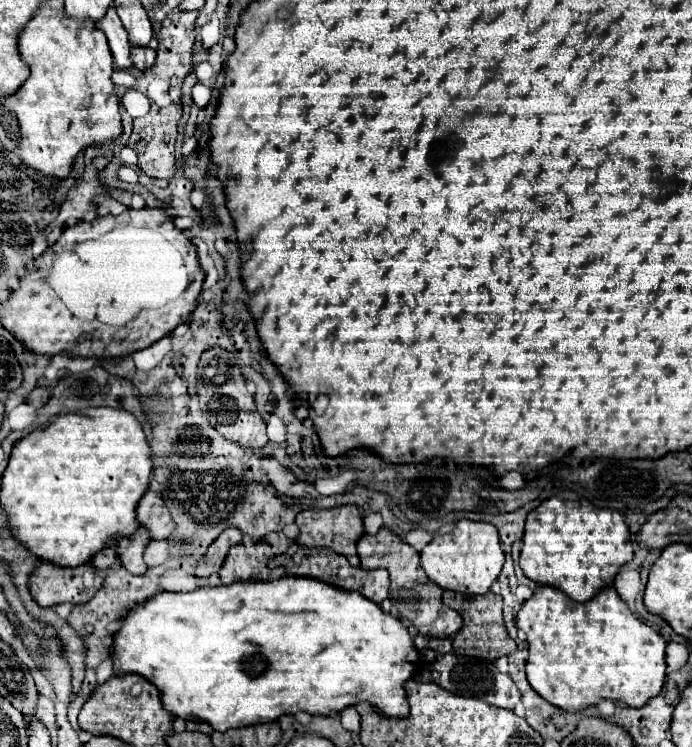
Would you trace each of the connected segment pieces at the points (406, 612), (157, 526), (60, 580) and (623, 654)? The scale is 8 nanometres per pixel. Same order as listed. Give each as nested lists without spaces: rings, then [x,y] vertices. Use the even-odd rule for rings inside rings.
[[[380,529],[376,535],[364,535],[358,541],[358,557],[360,557],[360,567],[370,571],[370,569],[388,569],[392,585],[390,585],[390,601],[394,611],[398,613],[400,619],[410,621],[420,635],[424,637],[452,637],[454,633],[460,631],[462,619],[456,611],[446,607],[442,603],[442,589],[426,577],[422,565],[420,565],[420,555],[414,547],[404,543],[396,533],[388,529]]]
[[[146,491],[136,507],[136,519],[140,521],[142,527],[148,529],[152,539],[166,539],[172,529],[176,527],[172,523],[172,517],[164,505],[164,501],[154,493]]]
[[[40,563],[28,579],[30,593],[40,607],[54,607],[58,603],[86,603],[96,595],[96,591],[88,589],[98,589],[100,583],[102,579],[92,567],[86,569],[86,565],[62,569],[50,563]]]
[[[540,585],[518,611],[516,627],[526,633],[528,641],[530,687],[548,703],[564,711],[582,711],[596,705],[600,699],[612,699],[614,703],[620,701],[628,707],[640,709],[662,691],[666,679],[666,641],[658,635],[656,629],[648,627],[632,615],[626,601],[620,599],[614,587],[602,589],[594,599],[586,603],[576,603],[568,599],[560,589]]]

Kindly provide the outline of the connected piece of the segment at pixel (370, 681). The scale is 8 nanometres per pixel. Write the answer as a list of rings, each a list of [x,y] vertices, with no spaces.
[[[282,577],[276,581],[236,581],[232,585],[220,587],[200,587],[190,593],[158,593],[152,599],[144,601],[142,605],[134,605],[128,609],[126,617],[122,619],[122,627],[114,633],[112,643],[112,659],[114,659],[114,675],[136,673],[144,679],[152,681],[154,687],[160,691],[162,707],[180,719],[200,719],[210,723],[214,731],[228,731],[236,727],[248,727],[258,723],[276,721],[282,715],[296,715],[298,711],[306,711],[310,715],[330,715],[340,713],[346,707],[358,705],[366,701],[374,705],[386,717],[406,717],[408,715],[408,701],[404,691],[404,681],[408,681],[418,667],[420,653],[414,649],[412,637],[408,629],[402,625],[400,619],[384,613],[376,603],[368,603],[364,595],[356,595],[356,591],[336,591],[336,587],[328,587],[326,583],[316,583],[316,579],[292,579]]]

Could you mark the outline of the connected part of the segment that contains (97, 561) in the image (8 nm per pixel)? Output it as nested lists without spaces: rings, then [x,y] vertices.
[[[106,547],[104,551],[98,551],[98,553],[90,559],[90,563],[92,563],[96,569],[108,569],[108,567],[112,567],[114,563],[118,563],[118,555],[116,555],[114,549]]]

